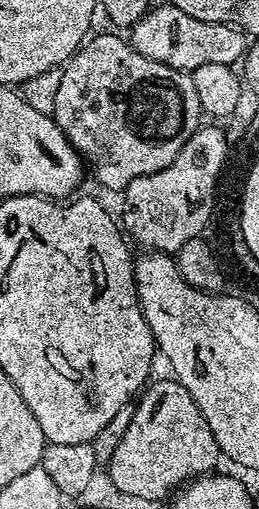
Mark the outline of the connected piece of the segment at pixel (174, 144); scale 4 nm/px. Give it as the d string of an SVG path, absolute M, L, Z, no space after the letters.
M94 36L83 46L77 48L63 65L62 71L64 73L61 74L60 81L56 84L56 93L52 96L50 115L62 130L62 134L66 134L68 141L76 147L76 153L84 161L90 176L93 176L104 188L122 190L127 184L134 182L134 178L145 176L146 174L154 174L155 172L160 172L166 166L170 166L170 162L174 162L178 150L182 150L185 139L191 136L197 128L201 127L202 113L200 111L200 103L198 102L198 94L194 94L194 82L189 73L179 72L162 62L154 62L150 58L138 54L138 50L133 48L125 37L123 40L120 36Z

